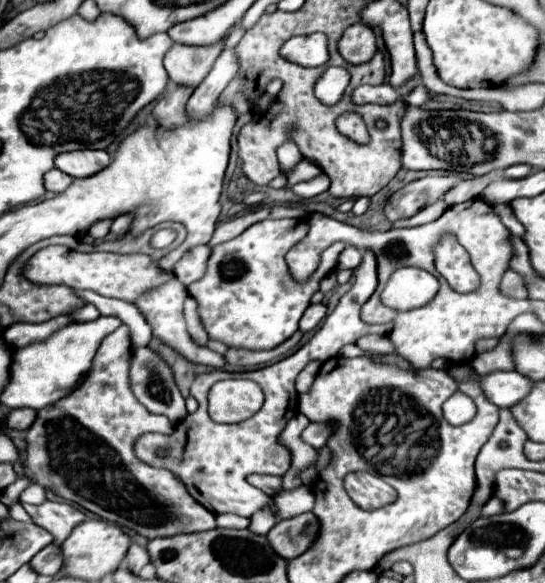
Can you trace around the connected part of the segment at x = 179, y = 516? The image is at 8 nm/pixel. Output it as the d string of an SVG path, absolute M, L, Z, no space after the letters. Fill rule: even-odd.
M127 325L119 327L115 333L103 339L93 359L89 375L83 383L65 399L65 407L45 407L37 411L33 425L23 431L27 443L27 459L23 461L23 475L45 489L51 489L59 497L81 505L83 509L127 529L137 531L147 539L169 537L177 533L195 533L215 529L215 515L207 511L197 499L187 495L187 487L171 475L171 471L161 467L151 467L137 459L135 439L145 433L169 433L169 419L163 415L151 415L133 395L129 385L129 365L131 365L131 341Z

